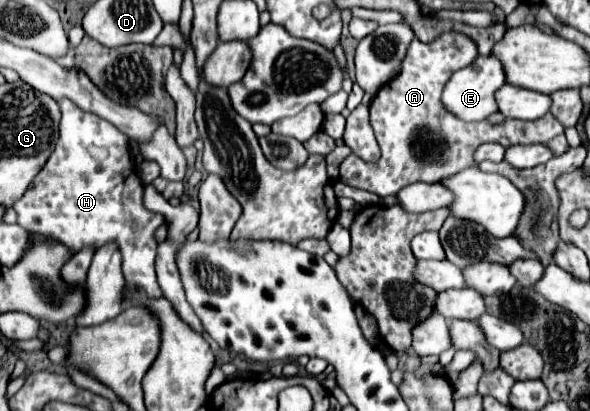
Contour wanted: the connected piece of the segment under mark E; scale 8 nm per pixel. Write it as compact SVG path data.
M477 57L473 61L473 65L455 71L455 75L449 79L449 83L445 85L443 91L443 103L445 109L453 115L457 115L461 121L483 121L487 119L493 111L497 111L497 103L495 103L495 91L505 85L505 71L501 67L501 63L495 57Z

